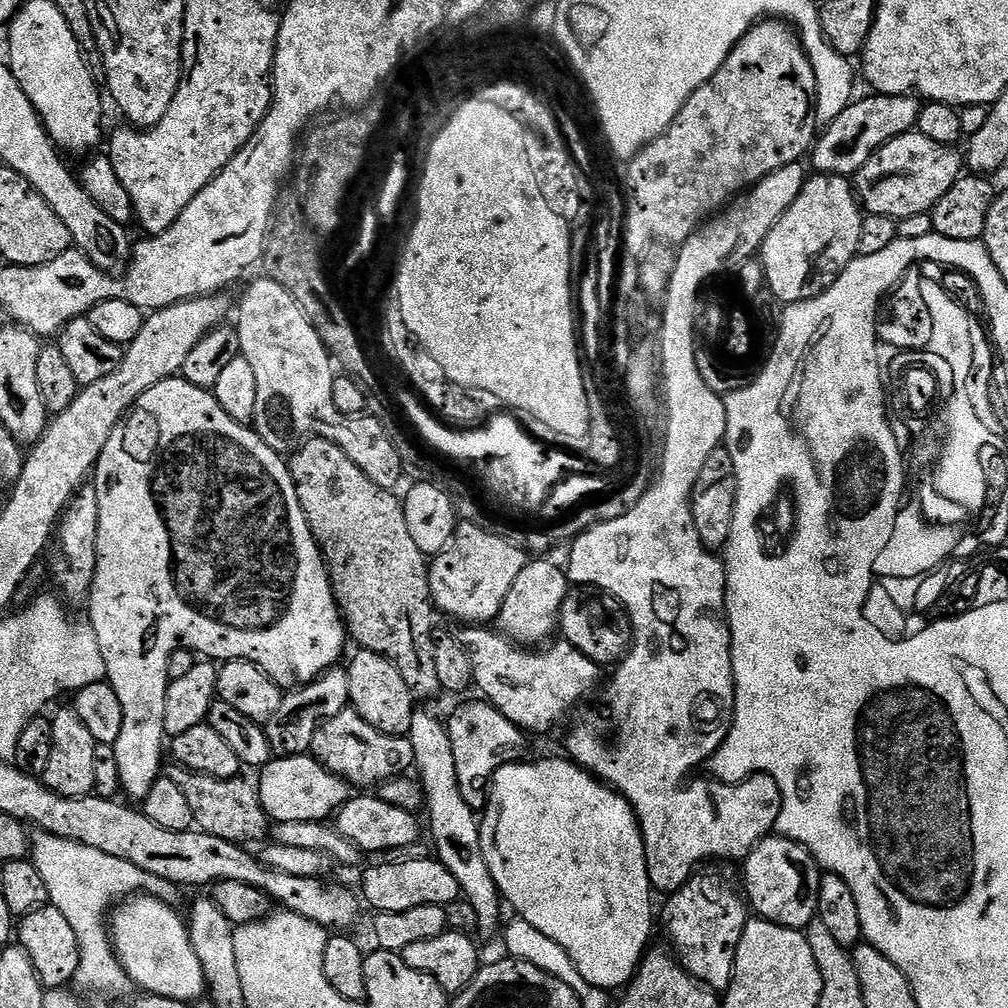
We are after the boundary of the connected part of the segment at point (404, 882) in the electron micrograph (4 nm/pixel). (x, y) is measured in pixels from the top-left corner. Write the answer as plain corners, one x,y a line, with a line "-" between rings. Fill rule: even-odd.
429,858
429,860
400,860
397,864
376,864
373,868
368,868
364,872
364,892
363,899
376,912
401,912
410,910
414,906
430,906
431,904
449,905
461,899
458,878
446,870
439,860

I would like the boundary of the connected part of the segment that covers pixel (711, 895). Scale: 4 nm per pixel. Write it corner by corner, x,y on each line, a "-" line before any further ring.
708,866
697,871
677,892
667,897
668,905
664,908
671,947
681,966
713,990
726,990
730,986
738,942
742,942
742,930
750,919
749,905
737,884
737,869
735,872
732,868
735,867

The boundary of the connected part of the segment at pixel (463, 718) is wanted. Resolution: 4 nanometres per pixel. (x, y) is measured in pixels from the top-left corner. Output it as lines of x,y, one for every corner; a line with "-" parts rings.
487,702
464,704
447,721
450,742
454,746
454,762
458,766
460,787
468,790
471,784
491,781
494,773
504,764
514,764
525,759
525,733
514,722
507,720
497,708

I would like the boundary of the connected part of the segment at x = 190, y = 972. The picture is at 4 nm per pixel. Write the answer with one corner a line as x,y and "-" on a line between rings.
147,894
125,899
110,916
112,946
129,981
140,990
153,996
195,1002
206,992
202,962
194,954
185,917
172,907
171,903

